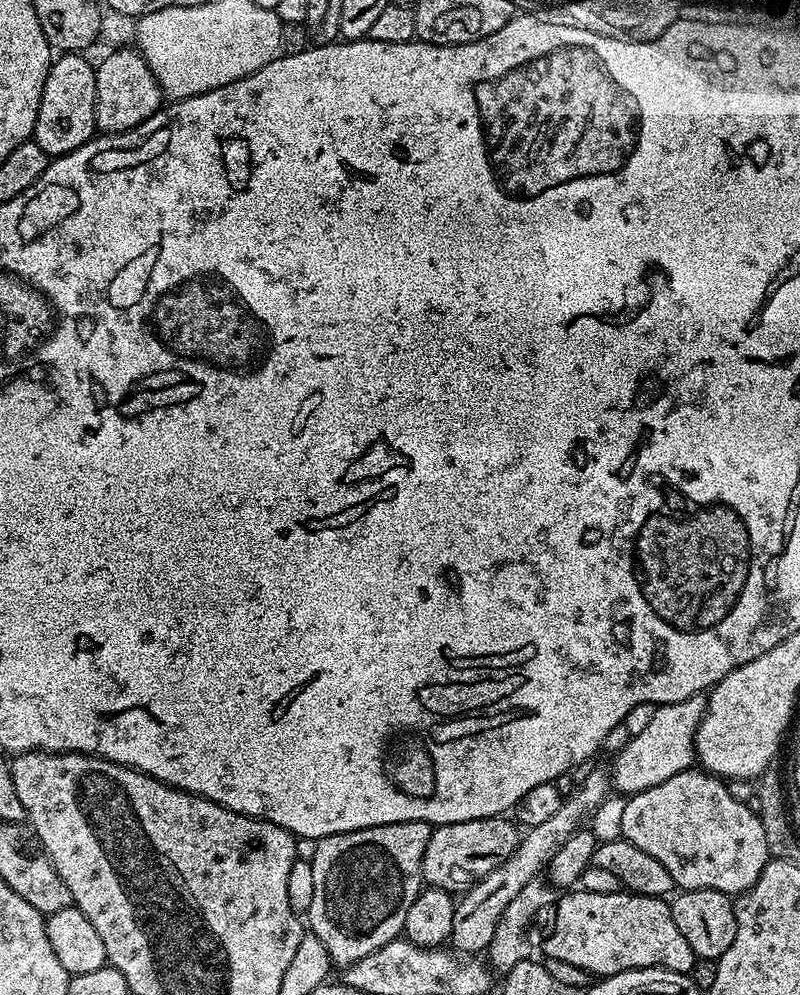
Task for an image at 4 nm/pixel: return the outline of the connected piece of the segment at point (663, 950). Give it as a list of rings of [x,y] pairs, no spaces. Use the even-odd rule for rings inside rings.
[[[568,890],[555,901],[556,921],[542,945],[543,955],[570,962],[573,966],[603,978],[631,968],[669,968],[691,973],[698,964],[690,942],[682,938],[674,922],[671,903],[659,896],[637,896],[621,890],[610,894],[594,894]]]

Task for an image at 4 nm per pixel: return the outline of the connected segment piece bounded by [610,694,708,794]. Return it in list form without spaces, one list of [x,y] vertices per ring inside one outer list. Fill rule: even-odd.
[[[704,694],[653,707],[652,717],[637,730],[636,736],[625,742],[624,749],[613,758],[611,787],[620,794],[650,790],[650,786],[658,786],[666,782],[666,778],[674,778],[674,774],[682,774],[687,768],[693,767],[696,727],[707,708],[708,698]]]

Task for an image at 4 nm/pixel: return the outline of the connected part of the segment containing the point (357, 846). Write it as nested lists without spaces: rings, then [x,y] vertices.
[[[415,820],[330,834],[317,840],[312,860],[314,899],[306,914],[311,935],[326,946],[333,965],[347,966],[403,933],[406,914],[422,887],[426,842],[433,825]]]

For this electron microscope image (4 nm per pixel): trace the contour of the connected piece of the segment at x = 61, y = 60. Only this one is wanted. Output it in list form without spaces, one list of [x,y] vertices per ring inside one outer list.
[[[84,54],[57,55],[48,71],[46,86],[42,86],[42,102],[38,106],[38,118],[32,134],[36,144],[46,150],[49,158],[70,154],[97,135],[94,114],[96,69],[88,58]]]

